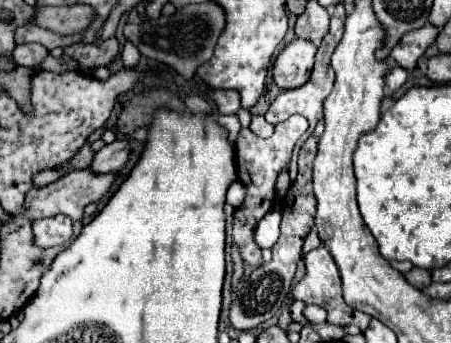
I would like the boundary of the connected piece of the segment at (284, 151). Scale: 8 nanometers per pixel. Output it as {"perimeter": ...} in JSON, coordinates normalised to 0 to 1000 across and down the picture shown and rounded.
{"perimeter":[[[647,335],[639,353],[616,359],[612,382],[594,405],[568,399],[554,376],[541,376],[541,370],[532,376],[532,394],[523,405],[523,487],[528,487],[528,522],[550,545],[550,569],[545,569],[541,592],[519,621],[514,691],[519,691],[519,714],[528,714],[537,761],[554,778],[581,773],[581,738],[563,703],[563,673],[568,673],[572,644],[594,615],[603,615],[608,574],[612,574],[612,522],[616,522],[621,499],[643,475],[647,434],[678,376],[683,376],[683,353],[670,335]]]}

